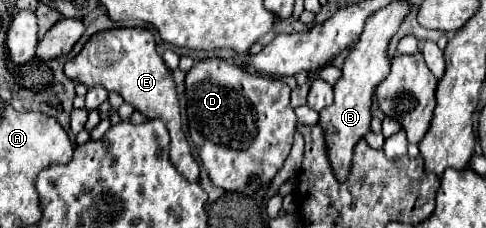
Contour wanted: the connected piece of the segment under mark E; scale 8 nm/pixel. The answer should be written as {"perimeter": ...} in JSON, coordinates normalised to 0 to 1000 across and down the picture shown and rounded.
{"perimeter":[[[253,118],[253,127],[224,127],[224,136],[195,145],[171,197],[167,232],[154,259],[134,276],[134,329],[179,382],[208,373],[220,399],[237,399],[257,434],[257,452],[274,461],[278,487],[286,487],[302,522],[331,522],[352,592],[348,706],[389,794],[409,785],[409,724],[397,697],[393,645],[372,575],[372,504],[368,504],[360,364],[356,364],[356,338],[352,338],[348,303],[340,294],[335,259],[319,224],[319,171],[307,127]]]}

